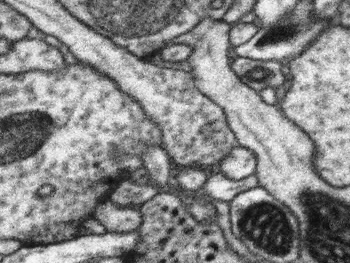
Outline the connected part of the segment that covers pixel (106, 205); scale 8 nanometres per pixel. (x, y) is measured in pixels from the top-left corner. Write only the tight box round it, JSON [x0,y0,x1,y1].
[95,197,143,233]

